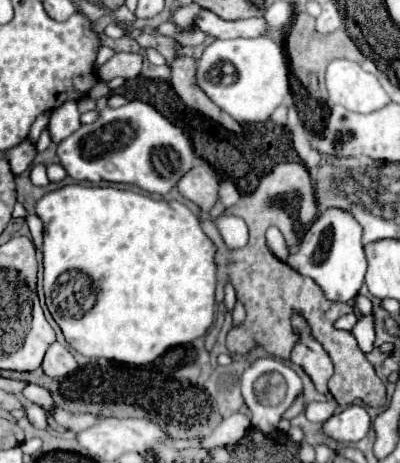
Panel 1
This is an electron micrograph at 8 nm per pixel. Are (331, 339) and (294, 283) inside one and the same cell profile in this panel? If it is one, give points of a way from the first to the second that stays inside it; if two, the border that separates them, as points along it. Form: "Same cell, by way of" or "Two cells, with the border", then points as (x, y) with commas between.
Same cell, by way of (322, 337), (316, 326), (295, 301)

